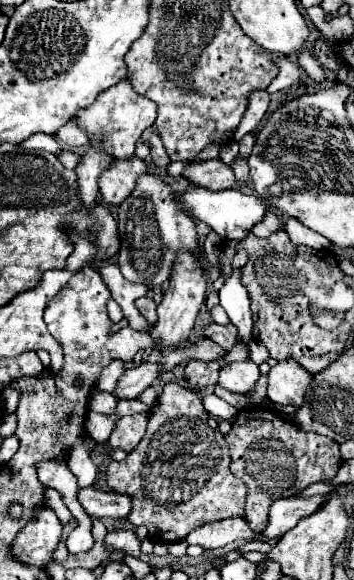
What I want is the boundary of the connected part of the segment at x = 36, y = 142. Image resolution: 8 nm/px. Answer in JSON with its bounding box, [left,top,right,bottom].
[21,134,63,156]

